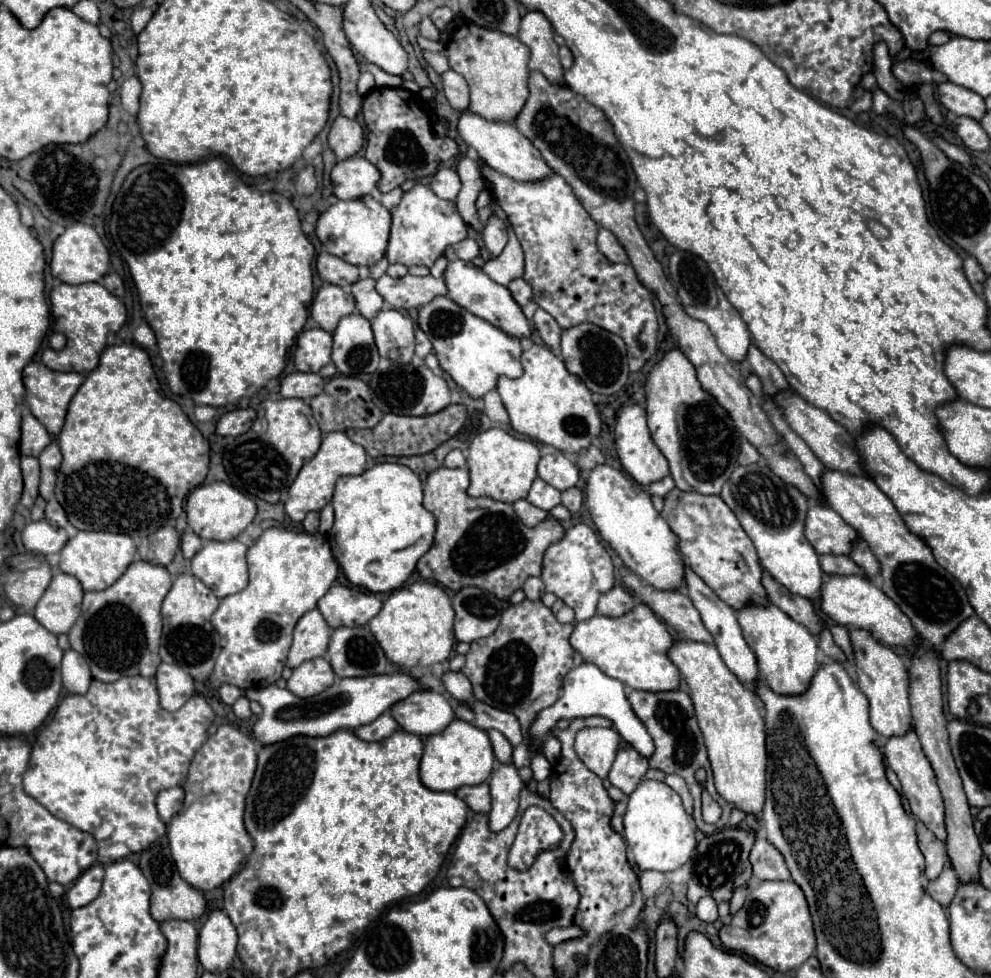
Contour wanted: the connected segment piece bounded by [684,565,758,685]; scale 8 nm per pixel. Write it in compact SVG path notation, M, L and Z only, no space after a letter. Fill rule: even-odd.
M686 565L684 567L684 585L686 585L686 593L688 597L692 599L694 607L698 609L698 613L702 615L702 621L704 625L708 627L708 631L712 633L714 637L714 643L716 643L716 649L720 653L720 657L724 659L726 667L742 681L742 683L754 683L758 679L758 665L756 665L756 657L754 653L750 651L750 647L746 645L744 637L742 637L742 631L740 631L740 625L736 623L736 611L732 607L728 607L724 601L720 601L716 597L716 593Z

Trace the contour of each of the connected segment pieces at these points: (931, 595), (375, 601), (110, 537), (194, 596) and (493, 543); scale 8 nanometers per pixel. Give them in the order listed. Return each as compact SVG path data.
M824 469L820 483L830 507L858 531L858 535L878 557L882 565L882 591L900 607L900 611L904 611L904 615L912 621L916 633L924 641L940 647L964 619L974 615L974 609L970 607L966 591L962 589L958 579L934 561L932 551L920 537L908 531L892 501L876 487L872 479L864 475Z
M334 583L318 601L318 609L330 627L366 625L380 611L380 607L380 599L372 593L356 587L344 587L340 583Z
M78 531L76 537L72 537L64 549L60 551L60 571L74 575L84 591L102 591L110 587L134 561L136 557L136 545L128 535L116 535L108 531Z
M182 573L174 579L174 585L162 603L164 631L160 657L166 663L182 667L186 673L194 677L194 681L206 681L210 677L216 657L220 653L220 637L210 623L210 617L218 605L220 599L200 579L196 579L190 573Z
M440 467L428 475L424 483L424 507L432 511L432 515L436 517L436 539L430 551L420 557L416 569L424 579L436 581L452 591L460 591L468 585L474 585L494 593L498 599L510 599L510 595L516 589L520 589L528 577L540 575L544 551L564 535L564 527L552 517L544 519L536 527L526 527L516 517L510 503L502 503L490 497L474 499L466 493L466 489L468 489L468 471L464 467L458 469Z

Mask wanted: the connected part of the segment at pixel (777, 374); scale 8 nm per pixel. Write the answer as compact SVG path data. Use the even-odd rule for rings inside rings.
M752 343L750 349L748 349L746 361L750 363L752 371L760 377L762 387L764 387L764 393L766 393L768 397L774 397L774 395L776 395L778 391L782 391L782 389L788 389L788 381L784 379L784 375L782 375L782 371L778 369L778 365L776 365L772 359L768 359L754 343Z

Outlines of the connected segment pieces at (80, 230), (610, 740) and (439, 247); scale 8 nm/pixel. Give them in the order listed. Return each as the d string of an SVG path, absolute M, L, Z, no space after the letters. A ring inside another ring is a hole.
M72 223L64 229L64 233L54 241L52 247L52 261L50 269L56 279L68 285L80 285L80 283L90 283L90 281L100 281L110 267L110 255L108 249L104 247L102 239L98 237L96 229L86 223Z
M586 727L576 733L576 753L582 763L600 779L608 777L608 771L616 759L620 735L614 729Z
M414 183L392 209L392 229L386 249L386 259L400 265L426 265L432 267L438 257L444 255L444 249L452 243L458 243L466 237L466 223L462 221L456 203L446 201L434 195L434 191L422 183Z

